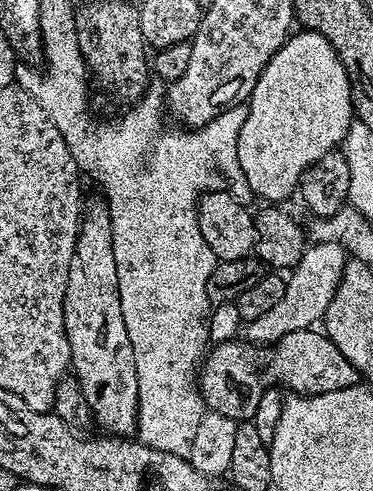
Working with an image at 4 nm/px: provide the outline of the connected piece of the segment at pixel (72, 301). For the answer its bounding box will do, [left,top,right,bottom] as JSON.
[64,199,138,438]

